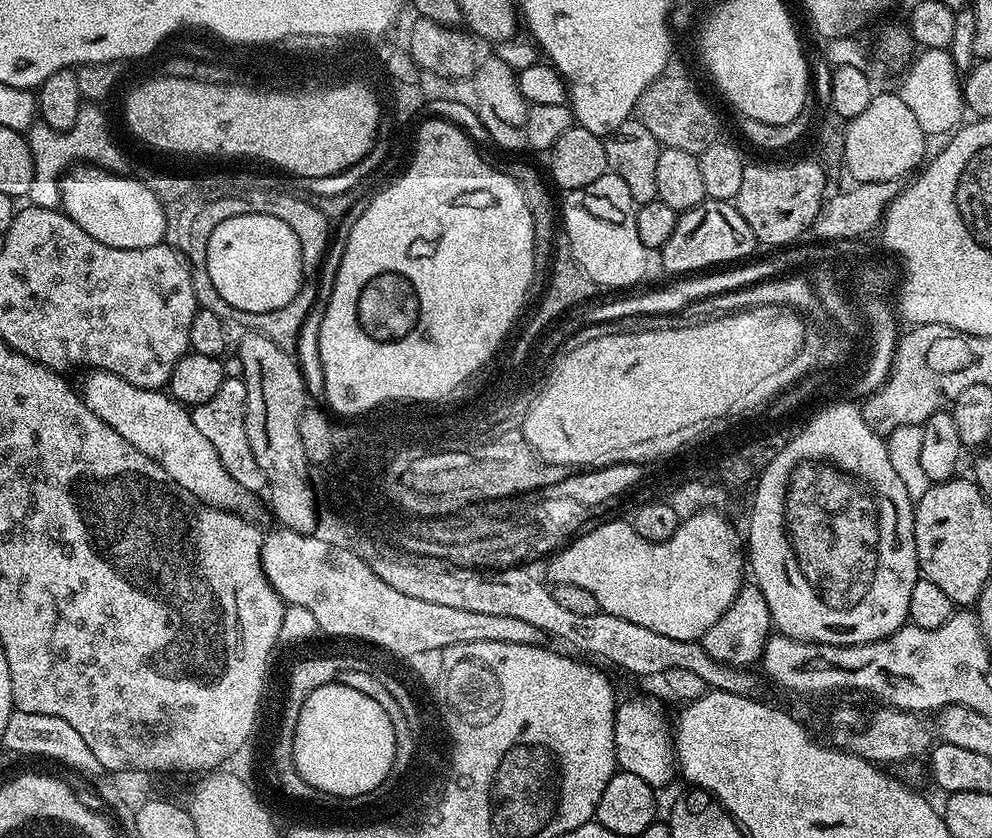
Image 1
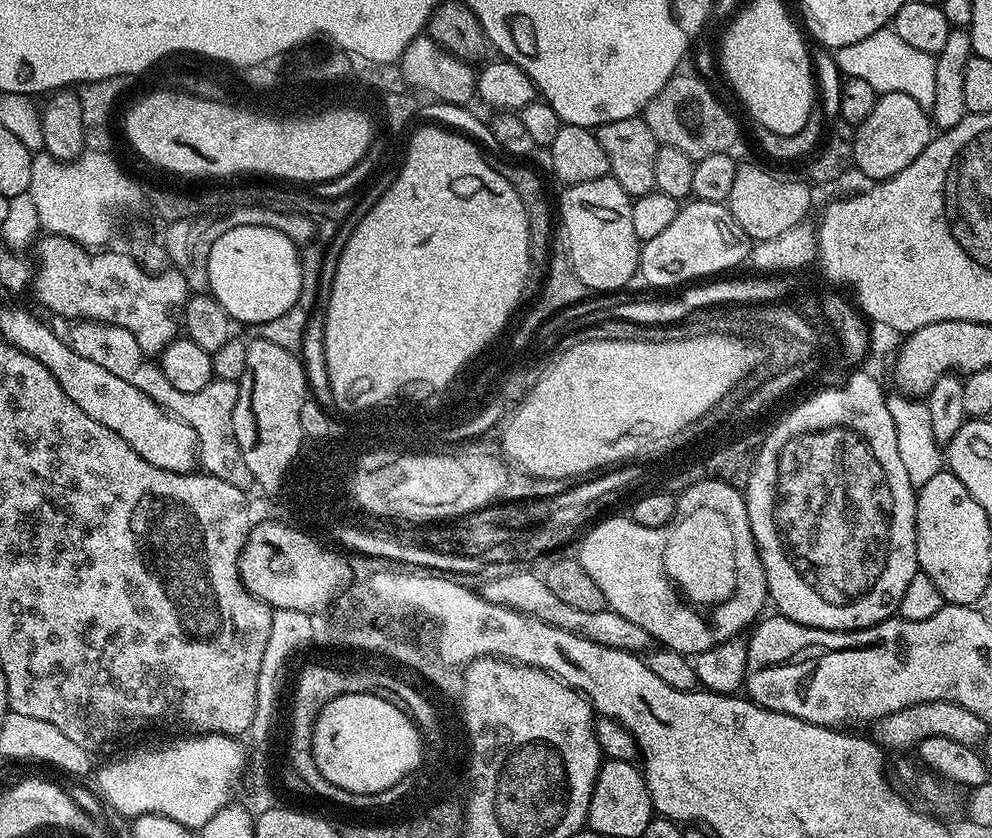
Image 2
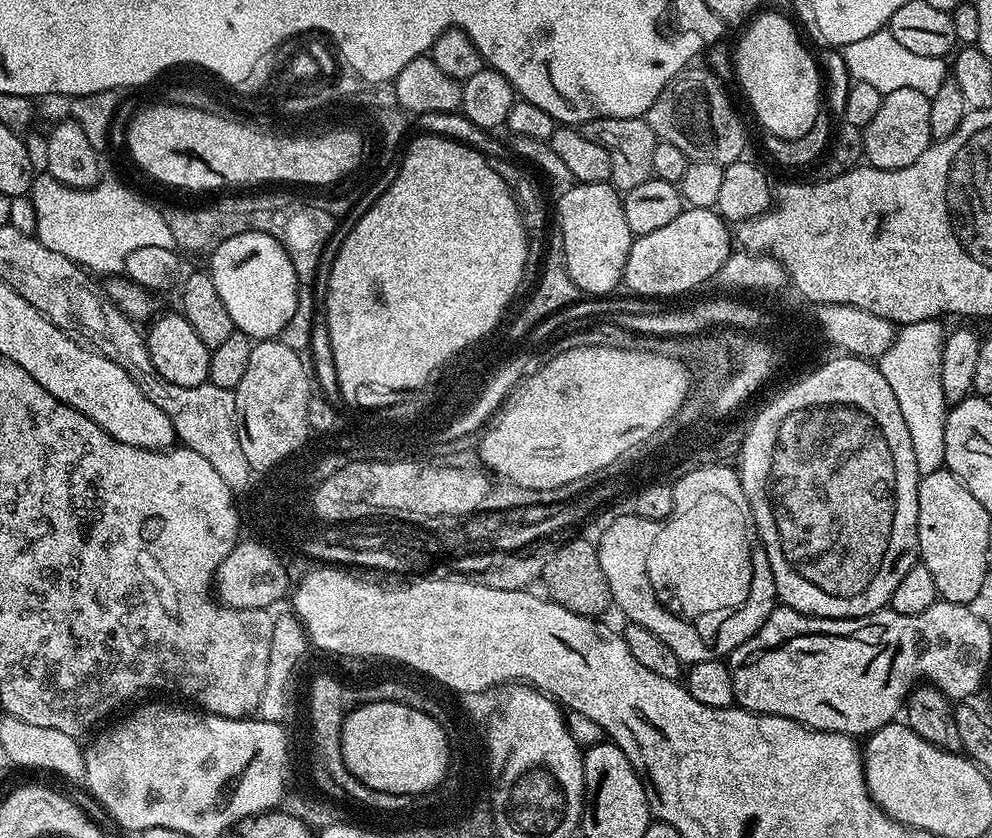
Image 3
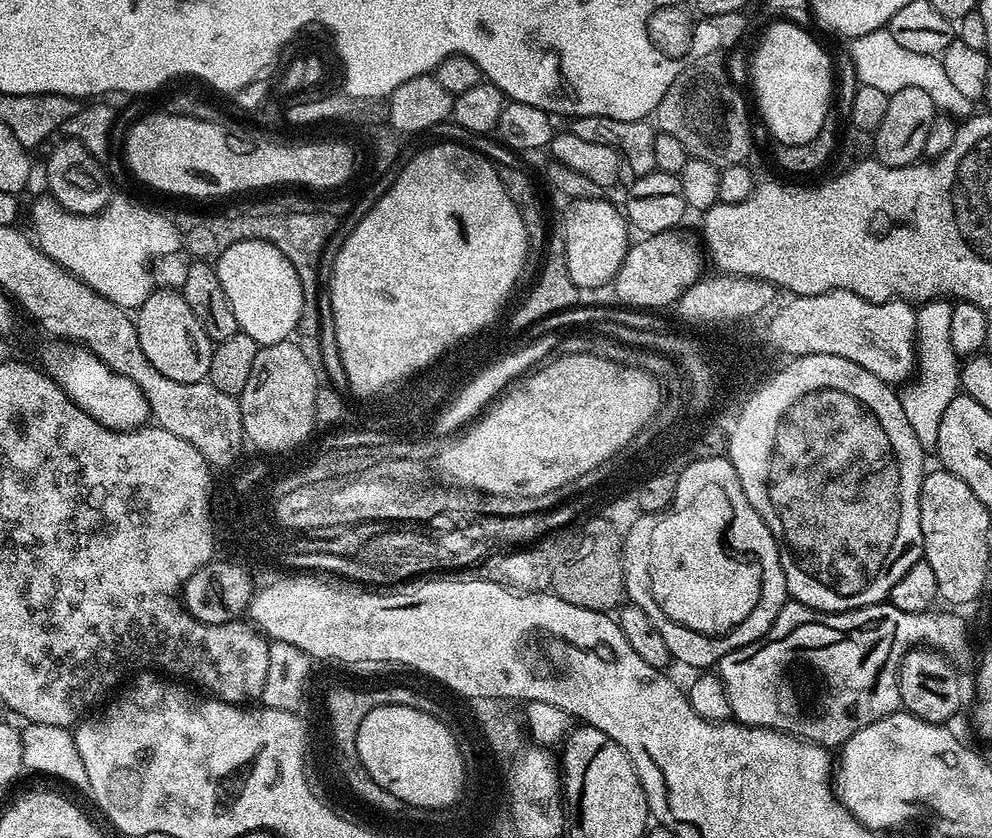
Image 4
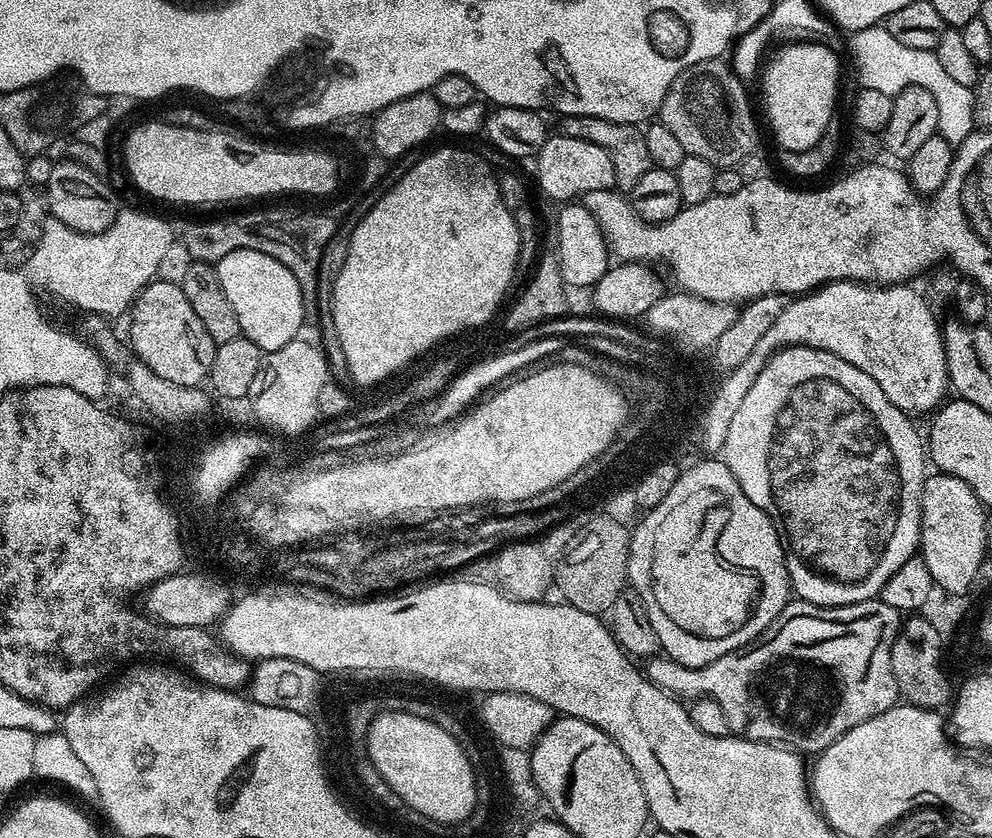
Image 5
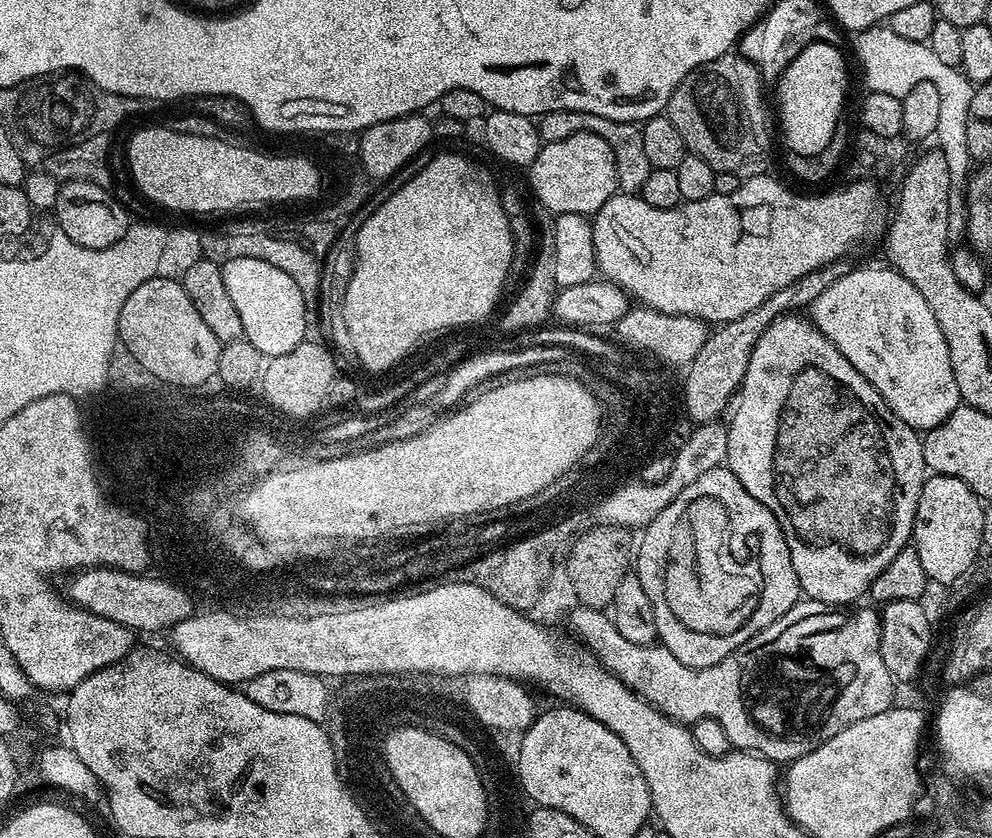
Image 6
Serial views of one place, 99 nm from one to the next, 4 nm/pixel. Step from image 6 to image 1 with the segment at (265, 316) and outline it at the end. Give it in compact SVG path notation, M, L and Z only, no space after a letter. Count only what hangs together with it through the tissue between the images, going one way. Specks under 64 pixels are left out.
M238 214L238 218L226 218L214 227L205 250L205 266L210 274L210 282L226 303L238 310L268 311L285 306L300 293L300 285L304 283L302 270L302 254L298 246L298 238L286 222L278 218L270 218L270 214Z

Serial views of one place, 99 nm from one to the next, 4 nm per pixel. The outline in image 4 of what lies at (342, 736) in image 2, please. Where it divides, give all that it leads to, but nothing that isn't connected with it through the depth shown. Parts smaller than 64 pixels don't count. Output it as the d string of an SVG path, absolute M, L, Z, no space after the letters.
M378 706L370 711L358 727L357 752L374 782L411 807L451 809L465 791L464 759L451 730L410 706Z

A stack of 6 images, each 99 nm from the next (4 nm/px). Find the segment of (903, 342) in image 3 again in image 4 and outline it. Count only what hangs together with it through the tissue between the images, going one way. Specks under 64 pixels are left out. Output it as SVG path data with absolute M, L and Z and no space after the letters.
M937 298L923 301L916 308L916 362L920 381L917 384L909 383L903 389L905 392L899 393L902 410L906 410L906 418L914 430L914 438L918 438L925 450L935 449L938 442L938 426L942 426L942 414L946 414L946 406L950 406L961 387L961 361L950 342L952 305L951 299Z

